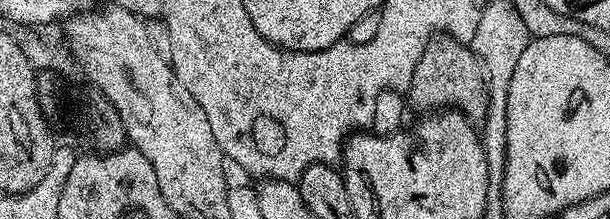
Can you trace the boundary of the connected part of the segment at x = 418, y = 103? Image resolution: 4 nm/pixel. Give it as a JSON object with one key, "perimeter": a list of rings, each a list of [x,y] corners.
{"perimeter":[[[436,36],[428,43],[415,66],[408,99],[411,106],[413,103],[421,111],[450,108],[463,112],[473,121],[483,120],[488,108],[488,87],[483,63],[467,44],[459,43],[448,36]]]}

